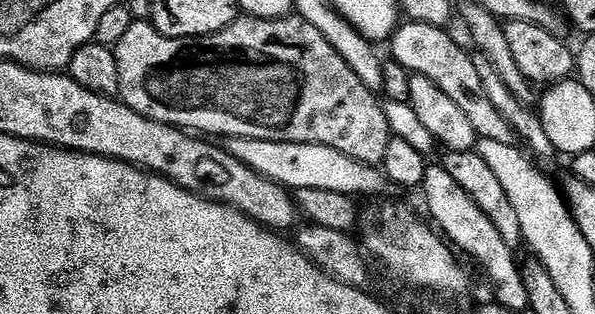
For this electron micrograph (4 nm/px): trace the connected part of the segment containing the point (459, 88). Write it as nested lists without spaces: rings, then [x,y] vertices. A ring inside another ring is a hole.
[[[406,21],[397,27],[389,38],[393,59],[413,75],[426,78],[434,84],[442,97],[454,101],[467,116],[468,123],[488,140],[509,142],[512,130],[506,120],[492,107],[478,74],[478,65],[452,38],[445,28],[425,25],[423,22]]]

